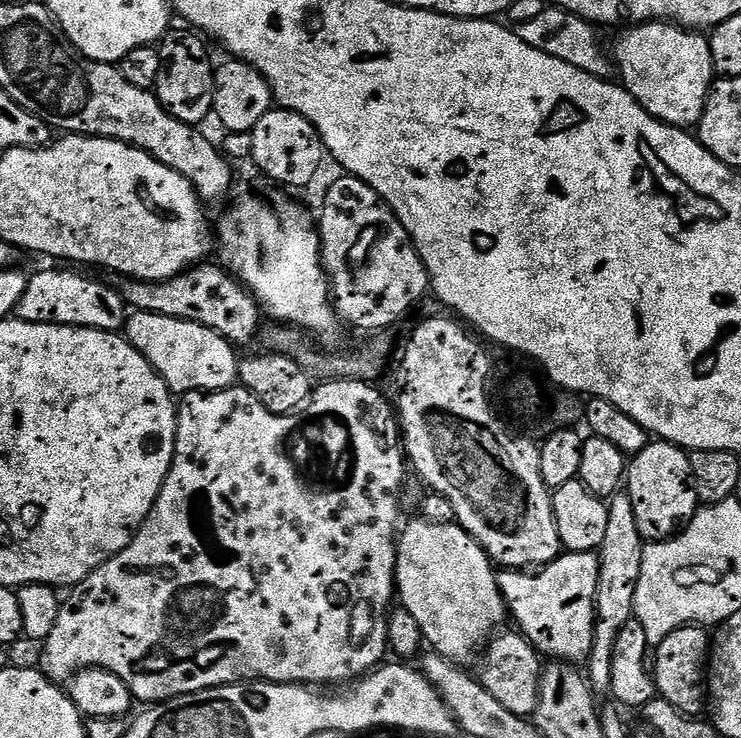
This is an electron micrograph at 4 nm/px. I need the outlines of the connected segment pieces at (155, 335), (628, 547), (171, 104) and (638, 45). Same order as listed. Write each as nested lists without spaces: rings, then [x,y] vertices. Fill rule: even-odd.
[[[133,311],[126,325],[126,339],[148,359],[152,369],[163,378],[173,394],[218,392],[237,383],[237,349],[225,336],[219,336],[201,324],[153,312]]]
[[[626,494],[611,497],[608,504],[606,538],[600,543],[600,578],[596,591],[596,629],[594,646],[586,661],[586,679],[593,693],[611,693],[614,646],[618,634],[634,619],[634,598],[638,590],[638,578],[642,578],[642,554],[646,541],[638,530],[638,518],[634,518],[634,502]]]
[[[192,30],[184,31],[188,32],[169,31],[159,45],[162,70],[154,91],[162,110],[166,110],[170,118],[200,126],[207,116],[213,115],[216,68],[212,64],[212,56],[208,53],[207,46],[204,45],[205,37]]]
[[[645,22],[629,27],[625,32],[628,33],[616,44],[616,56],[614,52],[618,76],[620,72],[619,83],[661,124],[671,124],[683,129],[699,125],[708,101],[708,93],[712,91],[714,83],[709,37],[672,22]]]

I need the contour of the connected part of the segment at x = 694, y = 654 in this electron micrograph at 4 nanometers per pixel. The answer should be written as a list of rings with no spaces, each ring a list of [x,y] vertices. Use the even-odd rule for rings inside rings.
[[[689,626],[679,628],[654,648],[654,679],[659,699],[670,702],[682,714],[697,718],[705,715],[706,705],[710,700],[708,691],[708,673],[710,671],[710,653],[712,640],[703,627]]]

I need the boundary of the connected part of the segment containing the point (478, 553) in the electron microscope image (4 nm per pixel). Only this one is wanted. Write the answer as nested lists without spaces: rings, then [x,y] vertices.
[[[412,518],[407,522],[409,524],[405,523],[399,533],[396,550],[396,591],[399,603],[410,614],[414,614],[418,626],[422,626],[427,647],[435,655],[468,666],[476,655],[479,657],[485,651],[486,645],[501,627],[499,624],[503,622],[504,616],[506,620],[510,612],[500,593],[497,569],[492,559],[484,553],[482,545],[459,524],[439,524],[423,518]]]

